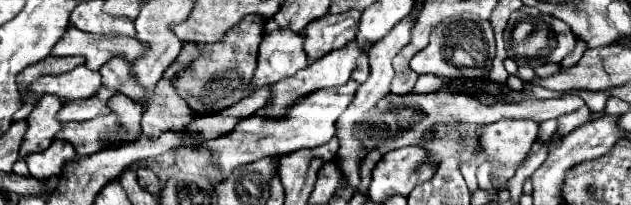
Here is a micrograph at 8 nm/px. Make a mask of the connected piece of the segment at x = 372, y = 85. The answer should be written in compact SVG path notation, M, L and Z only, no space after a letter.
M405 17L403 21L399 21L399 25L395 25L395 29L391 29L387 37L383 37L369 49L371 75L357 89L351 105L375 105L379 99L383 99L389 93L389 85L395 75L391 61L409 43L413 23L415 17Z

